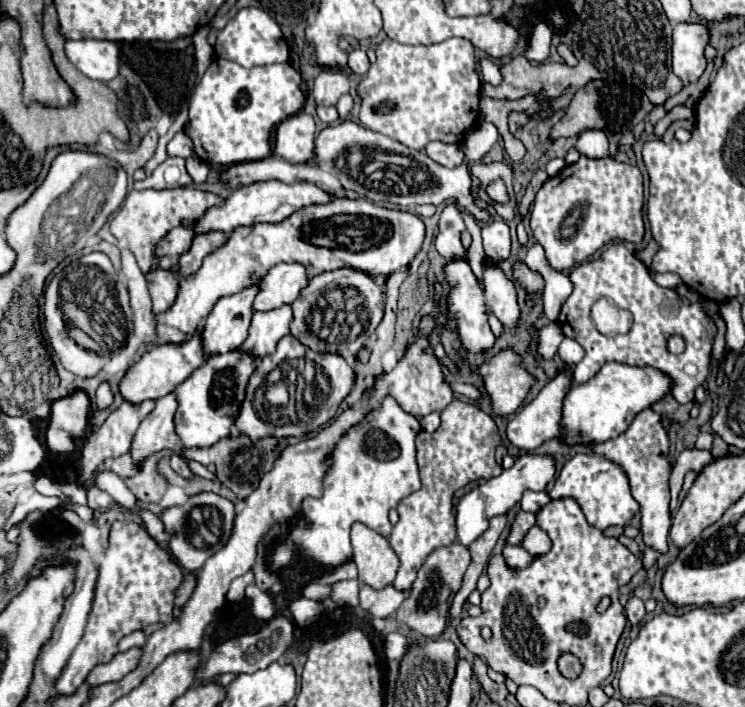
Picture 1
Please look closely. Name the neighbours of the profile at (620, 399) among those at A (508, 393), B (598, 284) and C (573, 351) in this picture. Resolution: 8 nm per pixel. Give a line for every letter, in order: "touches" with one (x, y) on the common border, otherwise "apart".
A: apart
B: touches (630, 365)
C: apart

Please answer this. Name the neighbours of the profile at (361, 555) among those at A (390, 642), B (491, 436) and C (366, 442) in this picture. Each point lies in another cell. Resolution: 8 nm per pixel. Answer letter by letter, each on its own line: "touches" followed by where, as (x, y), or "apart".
A: apart
B: touches (397, 558)
C: touches (365, 526)

